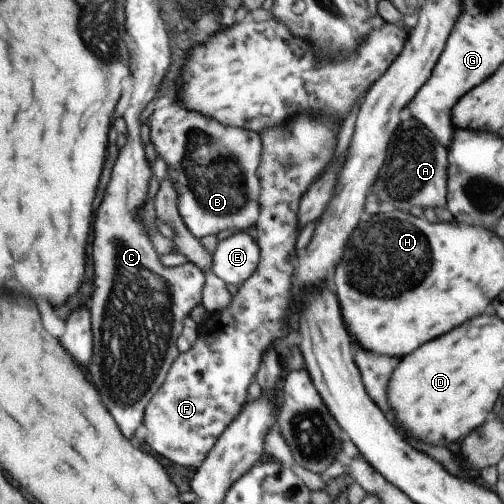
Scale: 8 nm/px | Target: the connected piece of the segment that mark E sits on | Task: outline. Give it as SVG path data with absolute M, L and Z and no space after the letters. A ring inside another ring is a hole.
M239 231L217 244L213 256L213 272L227 284L240 287L257 272L260 254L258 239L246 231Z

